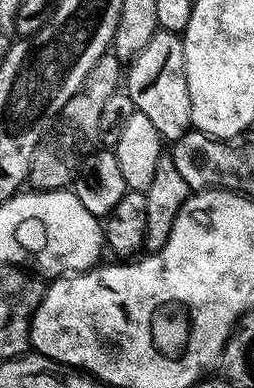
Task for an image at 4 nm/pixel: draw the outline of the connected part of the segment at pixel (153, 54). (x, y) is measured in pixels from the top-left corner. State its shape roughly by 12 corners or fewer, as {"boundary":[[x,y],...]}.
{"boundary":[[158,31],[123,89],[162,142],[193,120],[183,41]]}

